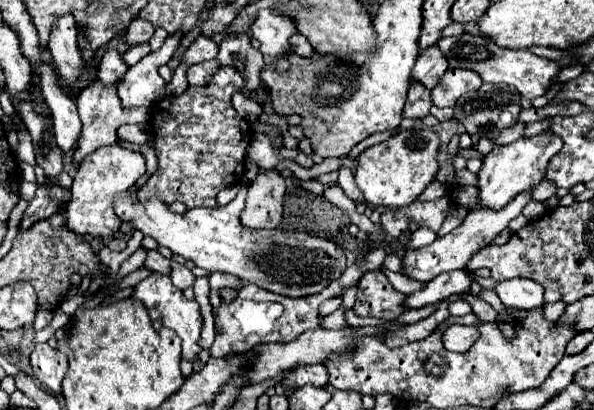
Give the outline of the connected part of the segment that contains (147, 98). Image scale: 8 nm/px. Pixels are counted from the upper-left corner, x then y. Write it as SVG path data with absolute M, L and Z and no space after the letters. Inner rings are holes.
M180 34L168 36L162 48L150 52L138 64L130 66L118 88L118 96L124 108L136 108L136 106L152 108L154 102L158 102L158 98L162 100L166 96L166 82L158 74L158 68L168 64L168 60L172 58L174 50L180 44L180 38L182 38Z

